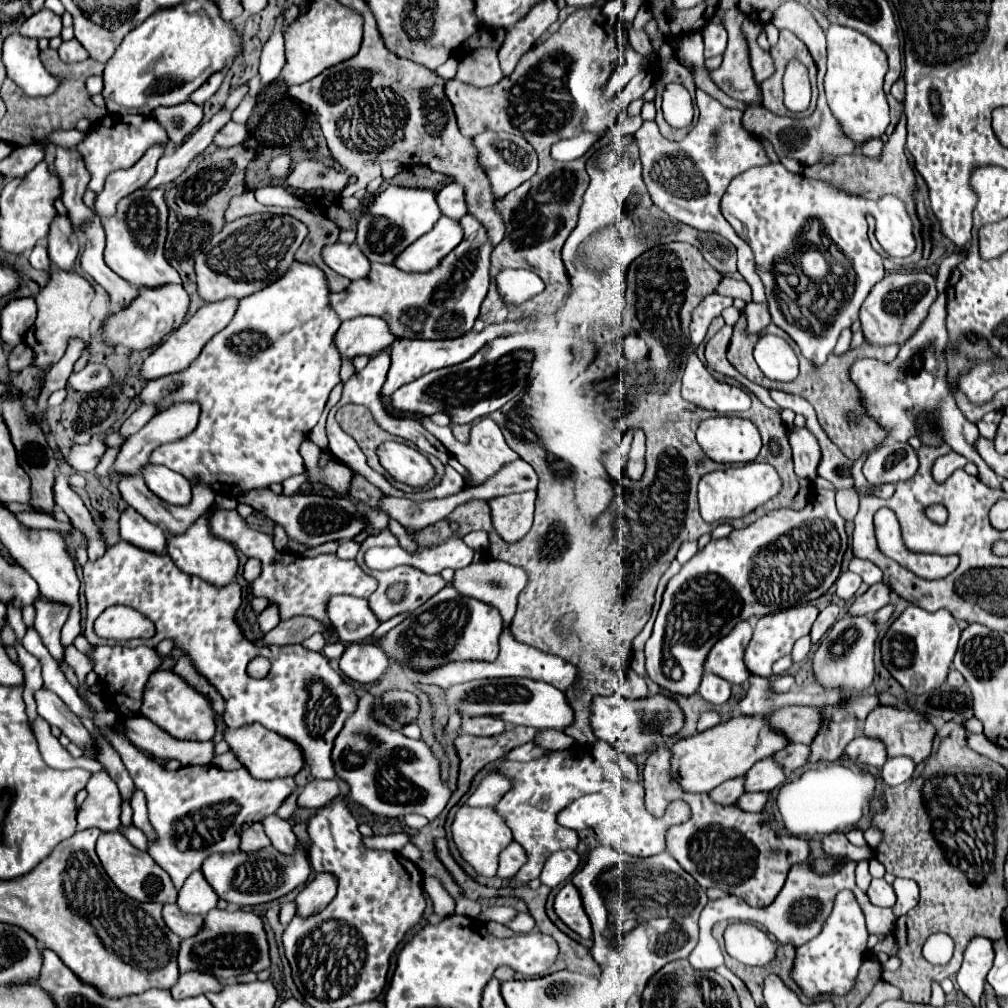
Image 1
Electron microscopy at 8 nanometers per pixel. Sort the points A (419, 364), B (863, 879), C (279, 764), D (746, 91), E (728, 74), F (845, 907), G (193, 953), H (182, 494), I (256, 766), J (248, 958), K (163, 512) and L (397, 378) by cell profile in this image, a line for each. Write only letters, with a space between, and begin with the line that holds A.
A L
B
C I
D E
F
G J
H
K

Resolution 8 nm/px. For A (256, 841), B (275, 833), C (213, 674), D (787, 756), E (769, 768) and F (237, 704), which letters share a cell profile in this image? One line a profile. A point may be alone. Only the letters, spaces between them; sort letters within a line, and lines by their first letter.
A
B
C F
D
E

